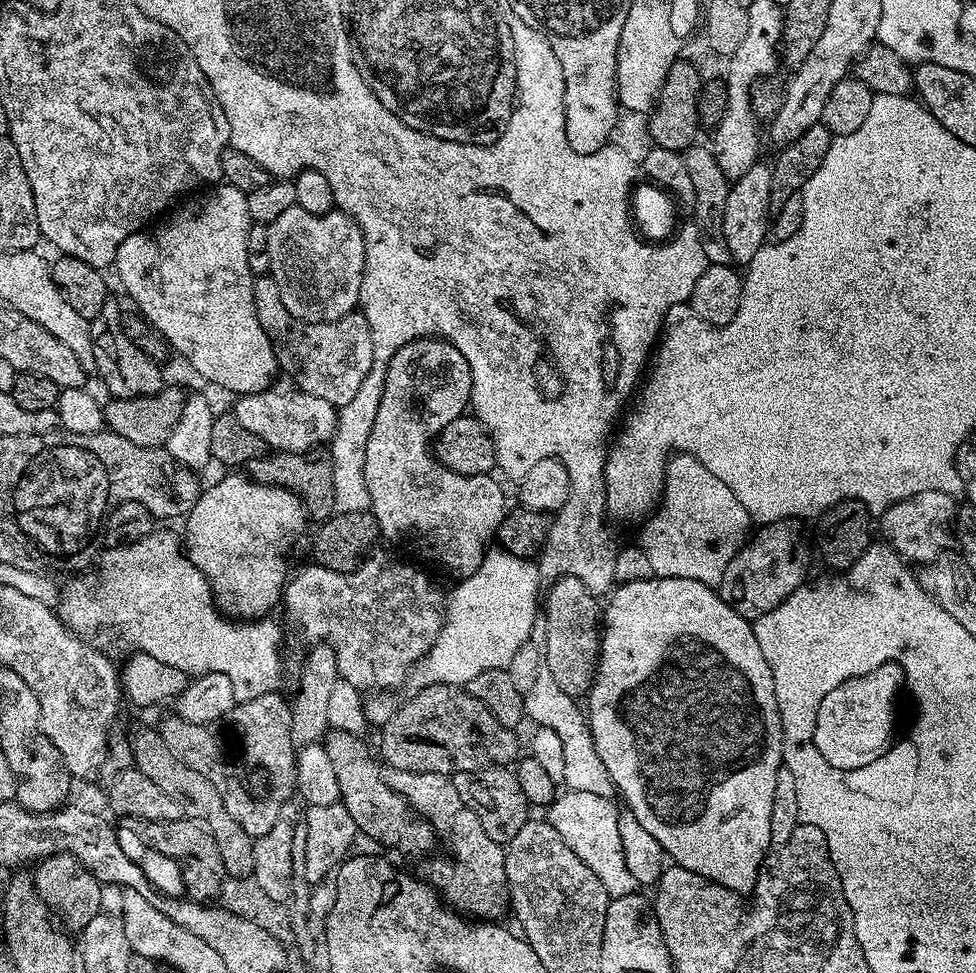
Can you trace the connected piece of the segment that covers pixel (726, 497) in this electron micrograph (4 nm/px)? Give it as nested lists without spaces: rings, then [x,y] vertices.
[[[676,454],[669,459],[668,467],[664,469],[664,487],[658,507],[643,524],[638,546],[646,554],[655,575],[666,578],[694,578],[694,582],[713,586],[719,585],[730,558],[738,554],[738,550],[750,535],[748,511],[746,506],[742,506],[742,502],[738,502],[738,498],[734,498],[734,490],[730,490],[726,482],[718,482],[718,478],[714,478],[714,474],[710,474],[710,470],[702,466],[702,462],[687,454]]]

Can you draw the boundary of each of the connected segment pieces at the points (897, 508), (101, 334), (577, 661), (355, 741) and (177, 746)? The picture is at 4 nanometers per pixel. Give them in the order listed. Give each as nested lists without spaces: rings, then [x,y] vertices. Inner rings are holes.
[[[926,490],[922,494],[908,495],[904,500],[900,500],[894,506],[890,506],[882,513],[878,520],[878,532],[886,541],[889,548],[897,556],[916,566],[933,563],[945,555],[948,547],[954,544],[954,521],[958,515],[957,501],[950,494],[942,494],[934,490]]]
[[[109,298],[102,310],[90,321],[90,342],[94,346],[95,375],[100,375],[102,383],[108,387],[108,396],[112,398],[138,398],[153,396],[166,386],[161,365],[154,363],[126,334],[120,325],[121,305],[115,304],[115,299]]]
[[[562,576],[549,588],[542,604],[542,619],[546,622],[542,641],[544,667],[550,670],[563,693],[582,698],[592,688],[600,661],[602,608],[595,593],[583,586],[578,578]]]
[[[339,730],[329,731],[322,741],[326,758],[330,758],[330,767],[334,769],[334,778],[338,778],[339,803],[350,810],[350,818],[354,818],[354,826],[361,837],[369,836],[374,843],[393,848],[404,856],[426,855],[438,844],[436,832],[400,795],[386,786],[381,761],[374,752],[372,757],[364,742],[361,737]]]
[[[271,692],[264,694],[262,698],[254,698],[237,703],[235,708],[223,720],[215,724],[195,724],[186,722],[186,718],[169,714],[161,724],[158,724],[158,731],[162,734],[166,746],[190,766],[190,770],[198,770],[202,778],[206,778],[218,790],[226,810],[234,817],[234,822],[246,830],[253,838],[266,834],[270,826],[274,826],[282,819],[280,812],[284,803],[291,796],[294,796],[296,786],[296,754],[297,747],[290,738],[290,718],[292,710],[287,699],[283,700],[280,694]]]

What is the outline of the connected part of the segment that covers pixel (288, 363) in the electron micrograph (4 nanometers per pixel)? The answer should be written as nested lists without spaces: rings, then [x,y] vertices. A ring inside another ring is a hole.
[[[271,274],[257,275],[252,289],[254,314],[258,314],[258,323],[272,339],[279,371],[283,375],[285,372],[299,391],[314,394],[314,398],[330,402],[337,410],[344,408],[346,402],[358,394],[366,373],[370,371],[370,362],[374,362],[374,338],[363,312],[353,310],[327,324],[311,324],[294,318],[294,314],[282,306]]]

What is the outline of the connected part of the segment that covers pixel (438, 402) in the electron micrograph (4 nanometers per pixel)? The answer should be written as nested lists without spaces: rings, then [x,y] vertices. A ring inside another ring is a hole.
[[[423,336],[414,342],[406,342],[388,363],[382,402],[378,402],[378,415],[374,417],[374,427],[368,435],[364,463],[366,490],[370,490],[372,503],[370,511],[380,528],[380,536],[413,548],[422,559],[445,568],[455,578],[474,574],[474,570],[482,566],[485,551],[493,543],[506,511],[504,492],[498,481],[458,474],[437,462],[432,449],[437,434],[454,422],[454,418],[469,411],[471,398],[470,366],[449,340]]]

